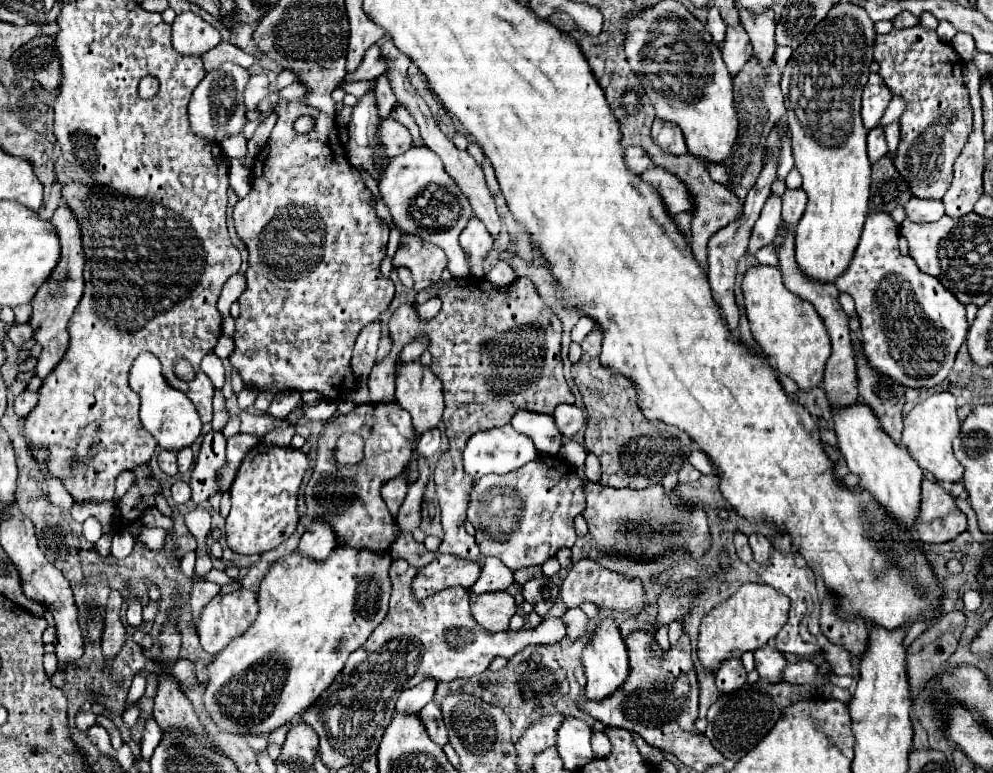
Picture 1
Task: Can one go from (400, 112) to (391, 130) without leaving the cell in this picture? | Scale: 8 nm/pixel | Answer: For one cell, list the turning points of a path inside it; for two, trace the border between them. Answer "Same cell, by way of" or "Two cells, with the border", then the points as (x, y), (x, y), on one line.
Two cells, with the border (390, 116), (409, 129), (415, 145)

